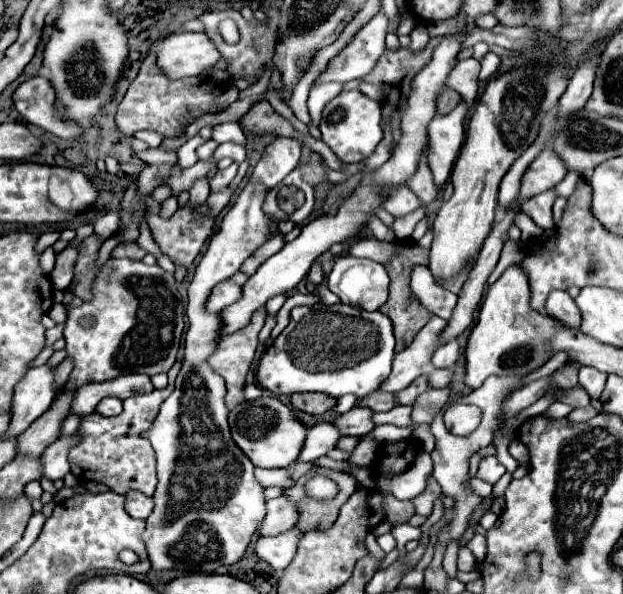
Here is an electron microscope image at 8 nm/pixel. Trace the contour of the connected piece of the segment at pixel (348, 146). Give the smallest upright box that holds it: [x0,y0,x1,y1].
[320,91,384,163]

